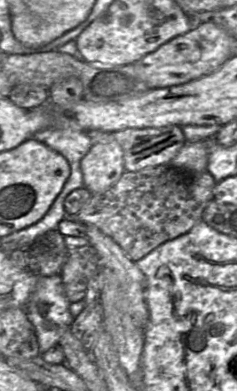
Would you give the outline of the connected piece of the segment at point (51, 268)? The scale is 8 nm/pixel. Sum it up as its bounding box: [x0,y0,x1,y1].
[25,229,67,276]

